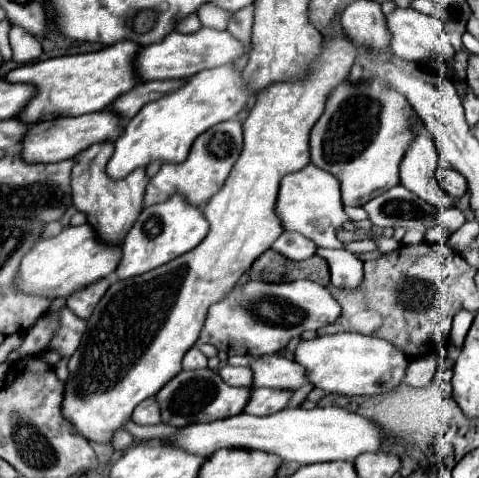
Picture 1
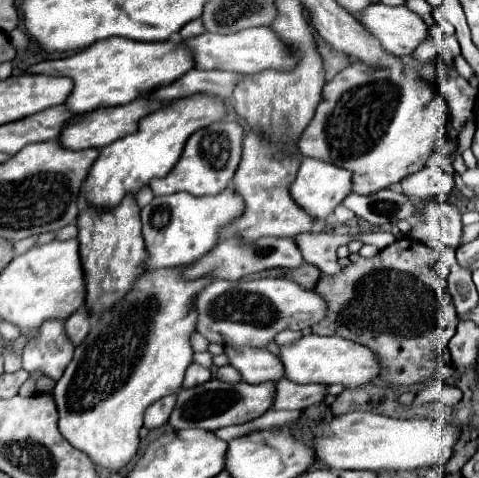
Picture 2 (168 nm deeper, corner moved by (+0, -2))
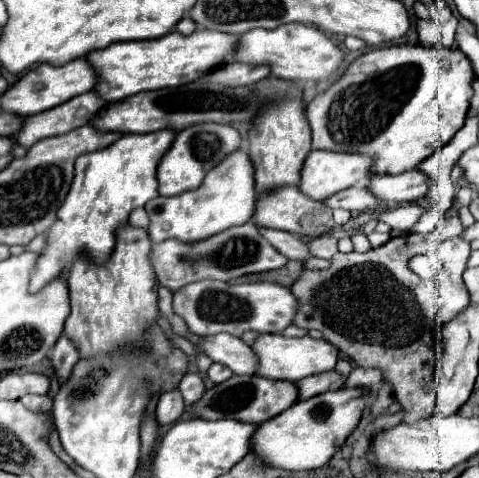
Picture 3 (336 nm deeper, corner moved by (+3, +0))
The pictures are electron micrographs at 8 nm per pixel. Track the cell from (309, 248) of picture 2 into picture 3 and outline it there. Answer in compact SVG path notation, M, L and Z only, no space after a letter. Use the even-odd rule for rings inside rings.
M258 227L258 229L264 235L264 239L268 243L272 243L272 247L276 247L276 251L284 253L284 257L296 259L296 261L310 259L308 245L302 239L298 239L296 235L286 233L286 231L278 231L278 229L268 229L268 227Z

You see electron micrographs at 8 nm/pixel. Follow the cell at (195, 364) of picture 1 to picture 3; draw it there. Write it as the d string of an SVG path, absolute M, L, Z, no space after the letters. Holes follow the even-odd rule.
M192 371L192 373L186 373L186 375L184 375L184 379L180 381L178 389L180 389L180 393L182 393L186 405L192 405L192 401L198 401L198 399L204 395L206 385L204 385L202 375Z

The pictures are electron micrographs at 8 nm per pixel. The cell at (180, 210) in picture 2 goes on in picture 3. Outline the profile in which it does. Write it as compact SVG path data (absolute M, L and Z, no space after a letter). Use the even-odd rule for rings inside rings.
M240 147L230 157L224 157L224 161L220 161L220 165L216 165L216 169L210 169L198 189L184 191L184 193L174 195L174 197L156 197L156 199L148 201L148 205L144 209L150 217L150 239L154 243L164 241L164 239L178 239L178 241L194 243L194 241L202 241L206 237L212 237L216 233L222 233L224 229L228 229L232 225L248 223L252 213L254 213L254 207L252 207L254 203L256 203L256 191L254 191L252 161L248 161L246 149Z

